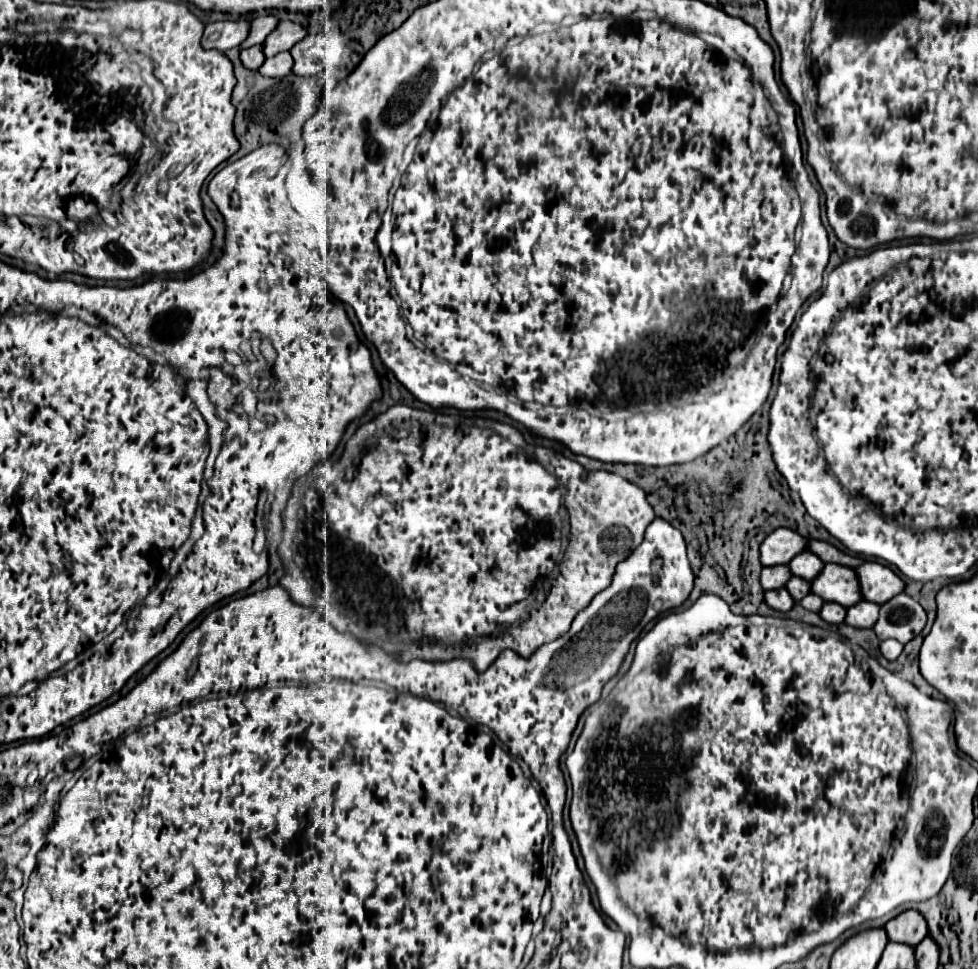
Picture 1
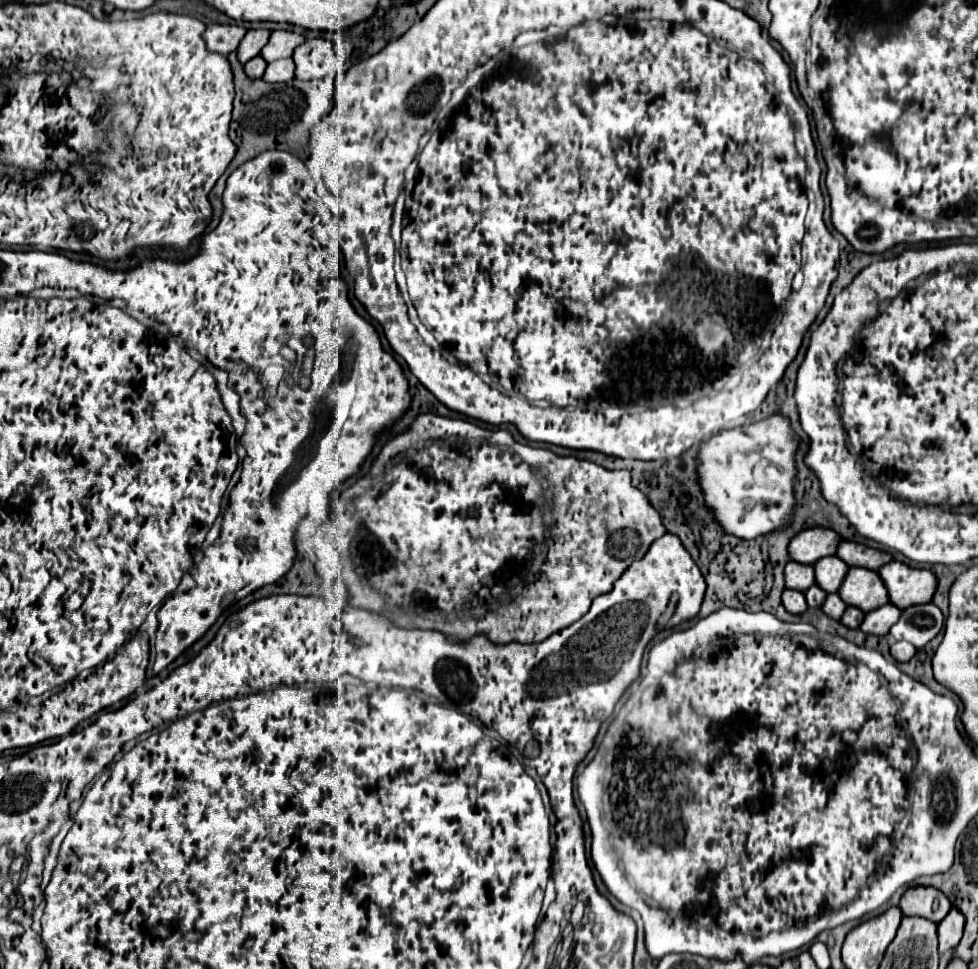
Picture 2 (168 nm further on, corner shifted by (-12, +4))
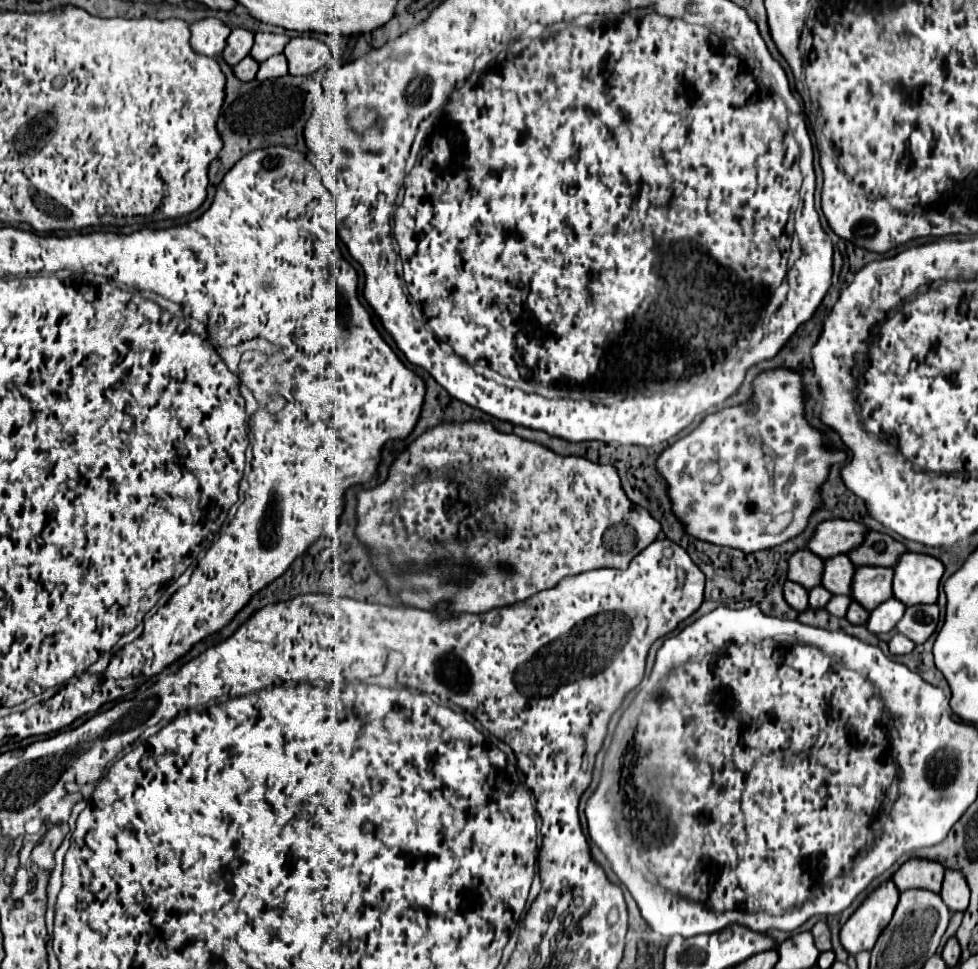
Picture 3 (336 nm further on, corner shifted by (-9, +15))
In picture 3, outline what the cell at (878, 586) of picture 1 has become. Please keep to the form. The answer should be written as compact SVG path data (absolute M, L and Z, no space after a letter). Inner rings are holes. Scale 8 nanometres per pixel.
M904 552L894 564L894 598L910 604L936 602L944 566L928 554Z

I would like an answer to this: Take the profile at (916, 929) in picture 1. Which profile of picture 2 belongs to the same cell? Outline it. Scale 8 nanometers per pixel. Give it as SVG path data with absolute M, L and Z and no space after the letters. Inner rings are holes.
M911 887L903 893L899 907L903 915L919 915L939 923L951 909L947 895L935 887Z

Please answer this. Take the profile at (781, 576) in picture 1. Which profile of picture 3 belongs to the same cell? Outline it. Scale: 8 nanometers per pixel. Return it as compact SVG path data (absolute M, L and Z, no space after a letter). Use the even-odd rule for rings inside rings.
M796 550L788 558L788 578L810 590L822 580L822 566L824 560L816 554L810 554L808 550Z

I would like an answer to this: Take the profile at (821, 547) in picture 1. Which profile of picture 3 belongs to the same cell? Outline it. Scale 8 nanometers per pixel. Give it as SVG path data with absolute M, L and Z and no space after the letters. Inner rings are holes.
M866 532L864 542L848 552L854 566L894 566L906 546L882 532Z

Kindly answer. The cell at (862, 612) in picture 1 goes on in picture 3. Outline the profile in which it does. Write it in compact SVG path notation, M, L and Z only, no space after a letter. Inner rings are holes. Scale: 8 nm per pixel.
M888 598L886 602L882 602L880 606L876 606L870 612L870 618L866 622L866 628L874 634L884 634L890 632L894 628L894 624L902 618L902 612L906 610L906 606L900 600Z

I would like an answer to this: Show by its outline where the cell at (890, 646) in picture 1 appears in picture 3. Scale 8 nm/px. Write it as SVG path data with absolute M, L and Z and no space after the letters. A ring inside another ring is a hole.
M894 634L892 640L888 642L888 646L890 646L890 654L908 654L908 652L912 652L914 642L908 640L904 634Z

